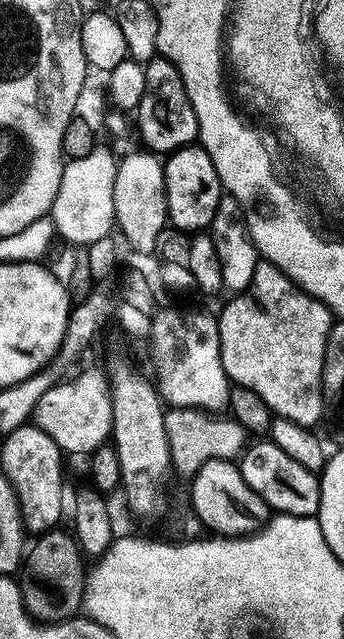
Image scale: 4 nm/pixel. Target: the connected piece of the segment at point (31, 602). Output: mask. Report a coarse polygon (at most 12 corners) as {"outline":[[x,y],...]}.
{"outline":[[63,527],[30,542],[17,577],[39,623],[83,603],[85,557]]}

